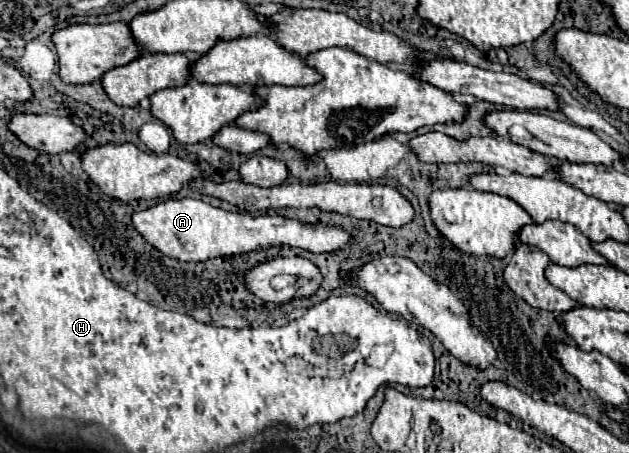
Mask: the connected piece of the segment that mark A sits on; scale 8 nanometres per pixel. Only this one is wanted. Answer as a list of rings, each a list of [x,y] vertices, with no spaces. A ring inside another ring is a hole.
[[[167,199],[159,205],[137,211],[133,215],[135,229],[163,255],[181,261],[207,261],[213,257],[241,255],[249,251],[269,249],[269,247],[299,247],[309,253],[333,253],[349,247],[353,235],[341,227],[329,225],[307,225],[297,219],[287,219],[281,215],[241,215],[217,209],[201,199]]]

